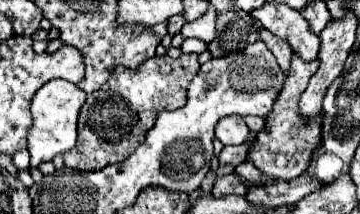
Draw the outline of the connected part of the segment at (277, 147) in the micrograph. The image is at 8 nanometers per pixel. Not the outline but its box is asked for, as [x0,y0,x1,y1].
[249,54,323,180]

